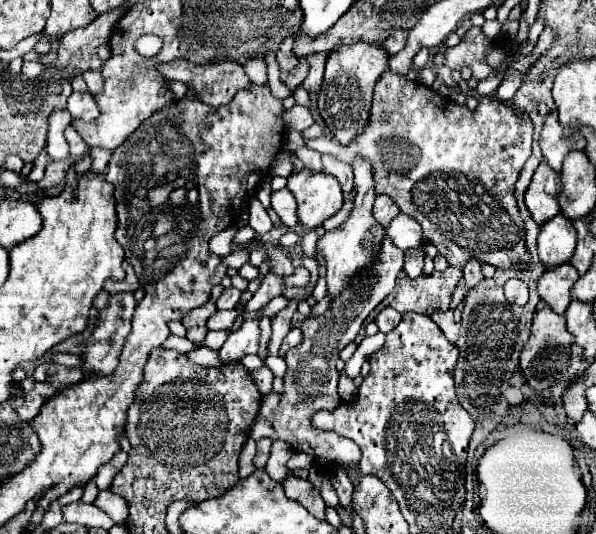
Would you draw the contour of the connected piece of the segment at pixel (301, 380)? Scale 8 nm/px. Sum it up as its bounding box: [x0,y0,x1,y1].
[250,238,404,466]

